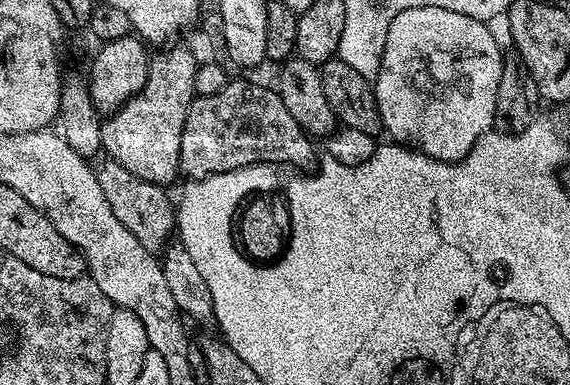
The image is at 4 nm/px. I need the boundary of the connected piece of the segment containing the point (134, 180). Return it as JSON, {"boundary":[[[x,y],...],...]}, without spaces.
{"boundary":[[[103,157],[101,161],[102,163],[98,162],[94,166],[94,175],[96,180],[100,180],[104,200],[108,200],[108,205],[112,207],[116,220],[120,220],[120,224],[124,224],[124,228],[128,228],[132,232],[132,236],[136,236],[136,240],[140,240],[140,244],[144,244],[146,250],[161,251],[171,241],[176,230],[176,206],[172,198],[170,202],[169,196],[166,195],[167,191],[163,187],[152,184],[148,180],[140,180],[138,176],[132,176],[132,172],[128,172],[128,168],[124,168],[124,164],[116,164],[116,160],[107,157]]]}

